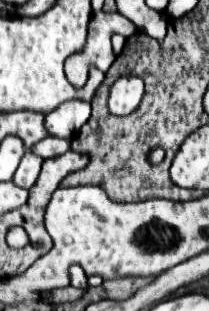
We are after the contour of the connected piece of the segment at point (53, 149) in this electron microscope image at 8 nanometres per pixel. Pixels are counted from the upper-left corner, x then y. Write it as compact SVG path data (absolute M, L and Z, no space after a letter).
M54 136L44 140L42 148L36 148L36 152L46 152L46 156L60 156L60 154L64 154L68 150L70 150L70 142L54 138Z

